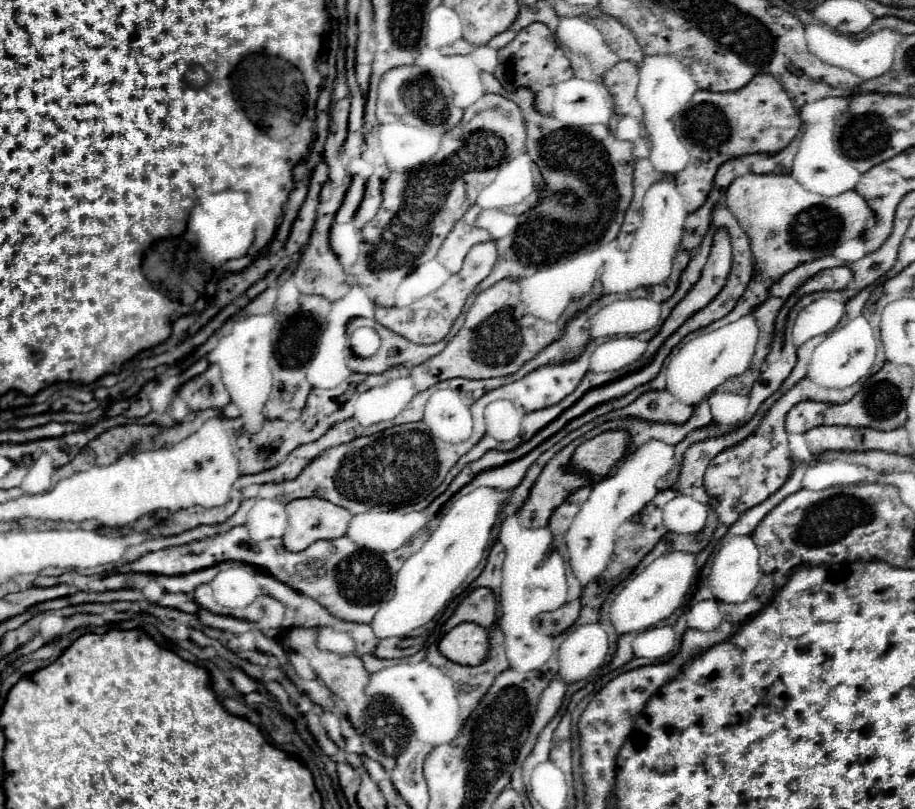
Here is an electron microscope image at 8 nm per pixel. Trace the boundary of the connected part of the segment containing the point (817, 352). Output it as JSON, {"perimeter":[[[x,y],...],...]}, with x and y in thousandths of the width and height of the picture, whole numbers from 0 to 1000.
{"perimeter":[[[940,389],[931,397],[927,397],[922,404],[916,404],[907,414],[901,417],[901,422],[887,436],[887,446],[883,451],[883,466],[890,473],[894,473],[896,478],[922,481],[922,478],[929,478],[929,476],[942,471],[951,461],[955,439],[957,439],[957,422],[953,414],[953,404]]]}

